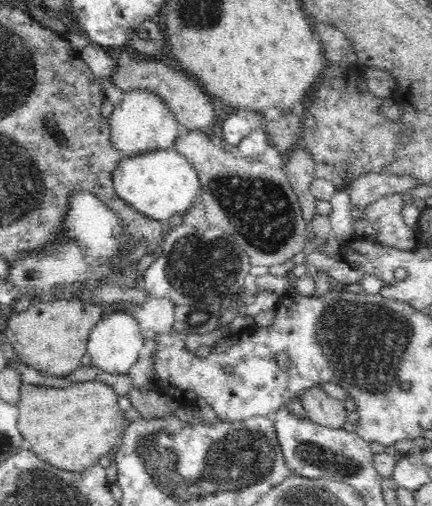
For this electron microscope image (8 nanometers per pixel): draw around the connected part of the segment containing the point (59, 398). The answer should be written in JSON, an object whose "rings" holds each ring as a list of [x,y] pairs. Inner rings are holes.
{"rings":[[[88,380],[85,382],[76,382],[64,389],[48,387],[47,385],[28,385],[27,383],[23,383],[21,385],[20,397],[17,403],[19,409],[17,426],[19,427],[27,446],[30,448],[30,445],[32,445],[32,451],[34,451],[38,457],[42,457],[44,461],[48,461],[50,465],[53,465],[58,469],[65,469],[70,472],[80,472],[92,465],[98,464],[98,460],[102,455],[108,455],[110,452],[114,451],[116,446],[120,443],[120,438],[127,427],[128,421],[124,418],[125,412],[120,410],[118,397],[119,395],[112,389],[112,387],[100,381]]]}

